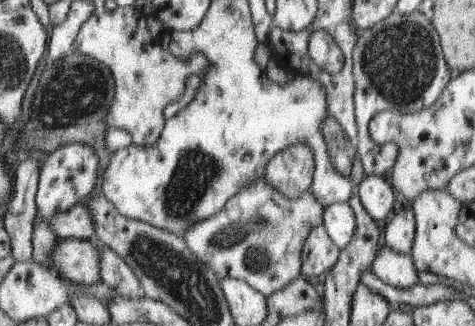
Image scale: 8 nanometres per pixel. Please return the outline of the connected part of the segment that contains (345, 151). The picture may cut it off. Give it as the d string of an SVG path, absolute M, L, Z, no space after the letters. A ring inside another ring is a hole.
M333 116L322 121L322 134L334 169L342 176L350 177L354 160L357 158L356 143L347 138L341 124Z

